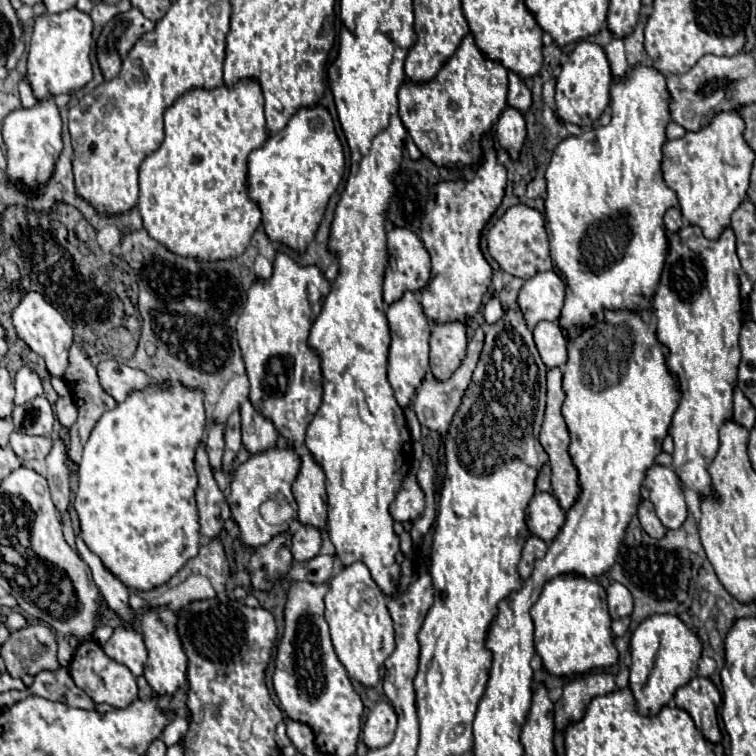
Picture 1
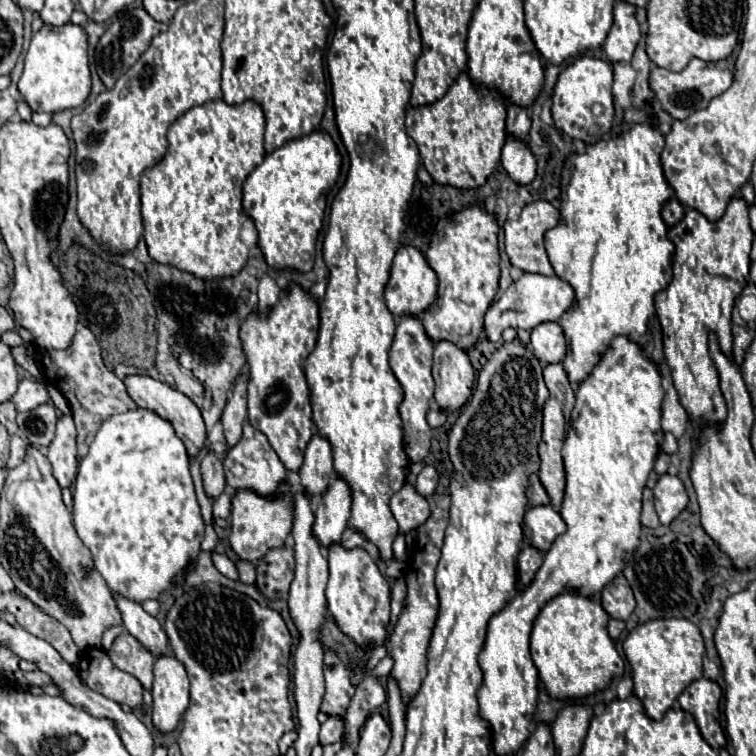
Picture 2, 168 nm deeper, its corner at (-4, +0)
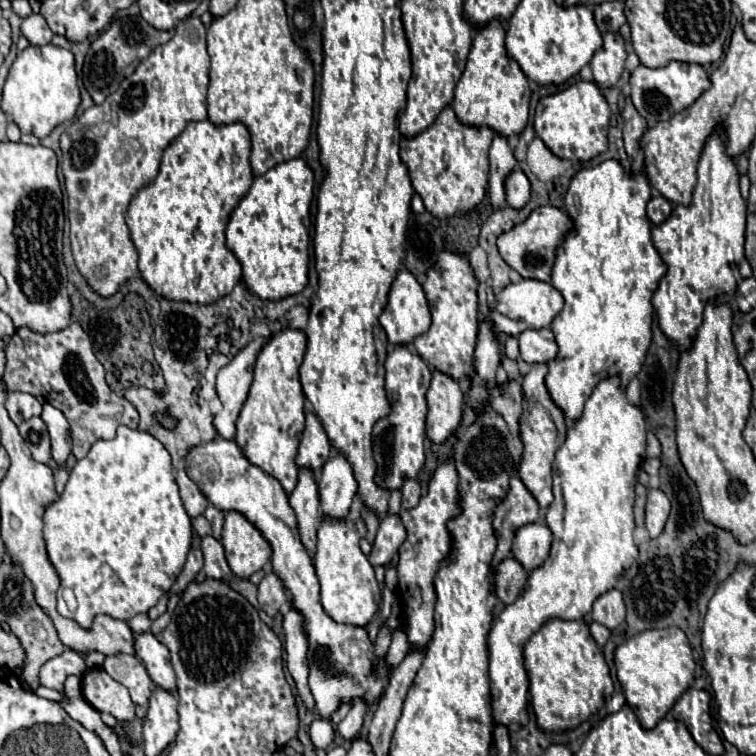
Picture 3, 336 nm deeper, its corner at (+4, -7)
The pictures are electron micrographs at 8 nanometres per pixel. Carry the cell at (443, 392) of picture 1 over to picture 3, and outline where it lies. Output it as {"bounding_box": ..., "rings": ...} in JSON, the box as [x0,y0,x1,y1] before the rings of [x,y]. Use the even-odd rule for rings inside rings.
{"bounding_box":[489,279,563,337],"rings":[[[523,279],[521,283],[511,283],[509,287],[505,287],[505,291],[501,291],[501,295],[497,295],[497,309],[491,313],[489,319],[493,321],[493,329],[497,333],[517,337],[521,331],[527,329],[549,327],[555,315],[561,311],[561,307],[563,307],[563,295],[551,283],[539,279]]]}

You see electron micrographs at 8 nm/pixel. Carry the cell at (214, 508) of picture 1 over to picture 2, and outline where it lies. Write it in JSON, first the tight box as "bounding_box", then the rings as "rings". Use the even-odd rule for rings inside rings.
{"bounding_box":[123,374,207,458],"rings":[[[131,374],[131,376],[125,376],[123,378],[123,384],[127,388],[127,394],[131,396],[131,400],[139,406],[139,408],[153,408],[159,416],[163,416],[165,420],[169,420],[177,432],[177,436],[183,440],[185,448],[187,448],[187,454],[191,458],[195,458],[201,448],[205,446],[207,442],[207,432],[205,432],[205,424],[203,424],[203,418],[201,418],[201,412],[199,408],[181,392],[177,392],[175,388],[171,388],[169,384],[163,384],[151,376],[145,376],[145,374]]]}

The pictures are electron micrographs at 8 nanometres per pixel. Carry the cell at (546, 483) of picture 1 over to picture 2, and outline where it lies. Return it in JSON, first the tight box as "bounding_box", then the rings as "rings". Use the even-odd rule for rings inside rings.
{"bounding_box":[527,474,551,506],"rings":[[[537,474],[529,476],[529,490],[527,490],[527,498],[529,498],[529,504],[531,504],[531,506],[539,506],[539,504],[549,504],[549,502],[551,502]]]}

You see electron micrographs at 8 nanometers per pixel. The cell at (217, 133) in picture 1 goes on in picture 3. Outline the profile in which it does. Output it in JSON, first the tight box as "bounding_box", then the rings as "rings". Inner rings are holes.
{"bounding_box":[127,121,253,305],"rings":[[[209,121],[189,123],[187,129],[165,149],[155,181],[133,197],[127,211],[127,227],[139,253],[141,277],[157,295],[169,301],[211,305],[229,295],[235,283],[241,281],[241,263],[225,245],[225,229],[231,211],[239,205],[253,183],[249,153],[251,137],[245,125],[231,123],[217,127]]]}

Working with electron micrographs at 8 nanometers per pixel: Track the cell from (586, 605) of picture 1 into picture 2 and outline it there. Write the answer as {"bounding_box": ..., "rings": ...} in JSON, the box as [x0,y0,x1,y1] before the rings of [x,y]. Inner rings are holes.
{"bounding_box":[531,592,625,698],"rings":[[[575,592],[559,594],[541,608],[531,632],[531,658],[553,698],[581,698],[593,694],[605,688],[613,676],[623,674],[625,662],[615,650],[607,622],[609,614],[595,598]]]}

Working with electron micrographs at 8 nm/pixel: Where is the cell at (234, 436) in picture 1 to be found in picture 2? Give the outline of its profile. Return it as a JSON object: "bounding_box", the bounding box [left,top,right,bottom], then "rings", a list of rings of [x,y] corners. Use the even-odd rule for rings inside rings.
{"bounding_box":[221,376,247,446],"rings":[[[243,376],[235,384],[233,396],[229,398],[221,416],[221,424],[225,428],[225,438],[229,446],[235,446],[243,438],[241,428],[245,420],[247,420],[247,376]]]}

